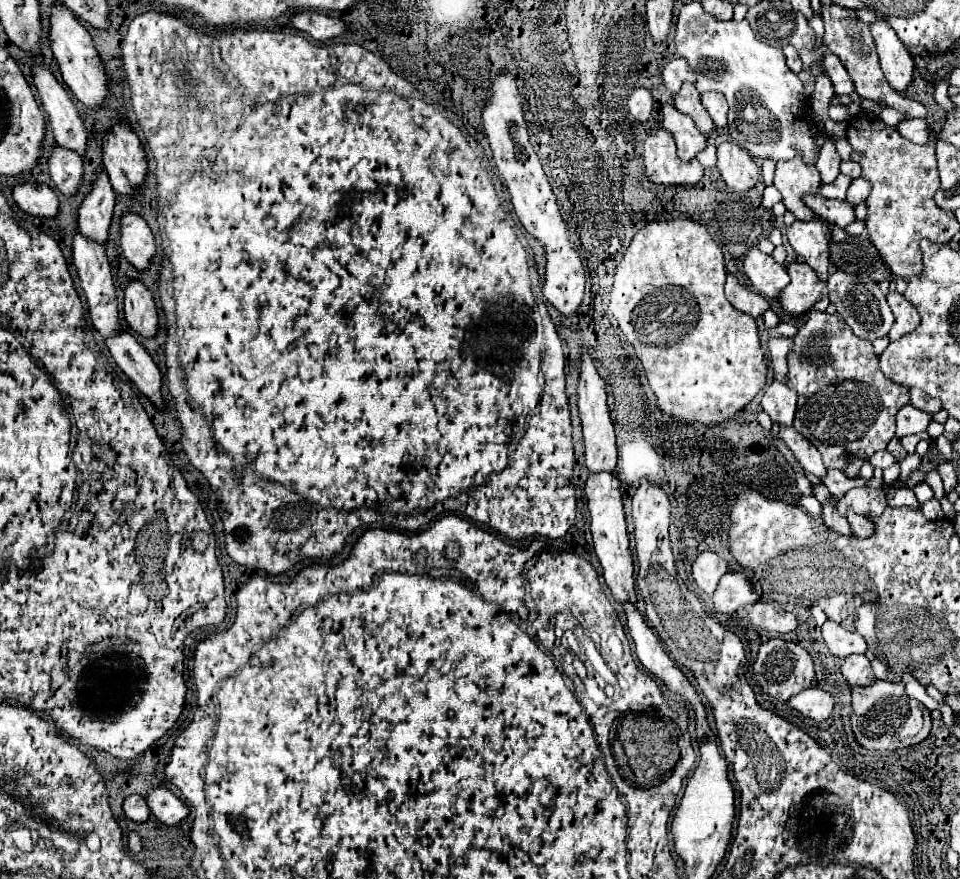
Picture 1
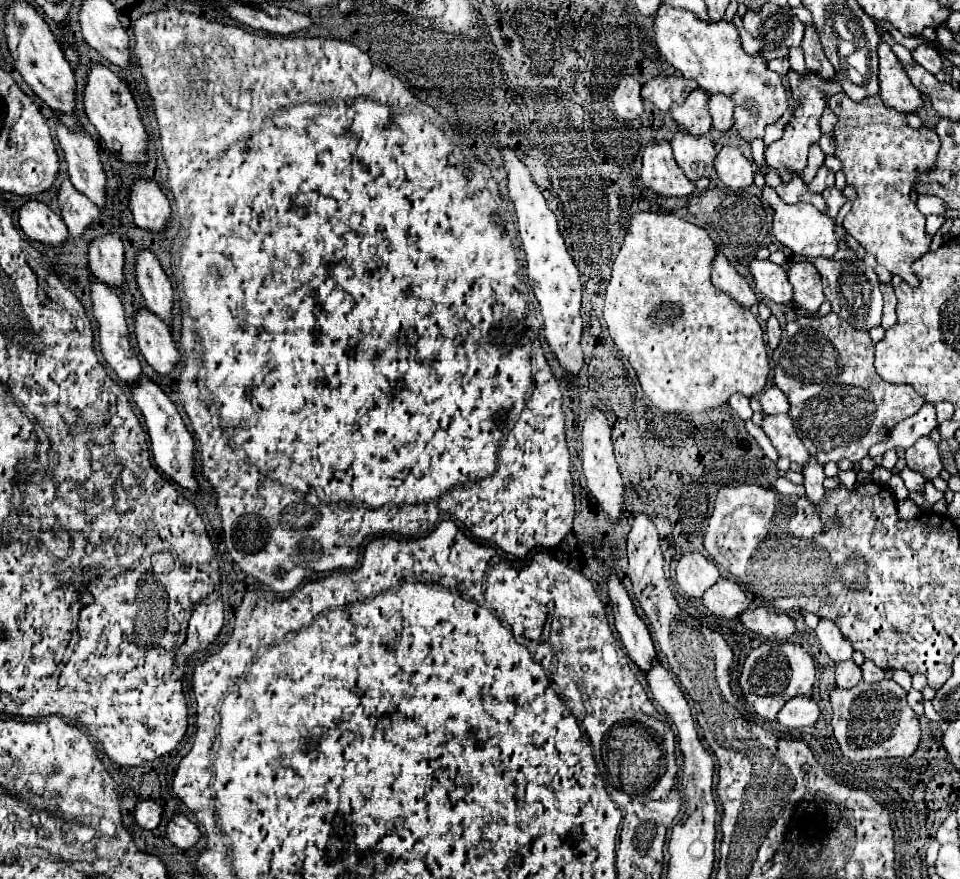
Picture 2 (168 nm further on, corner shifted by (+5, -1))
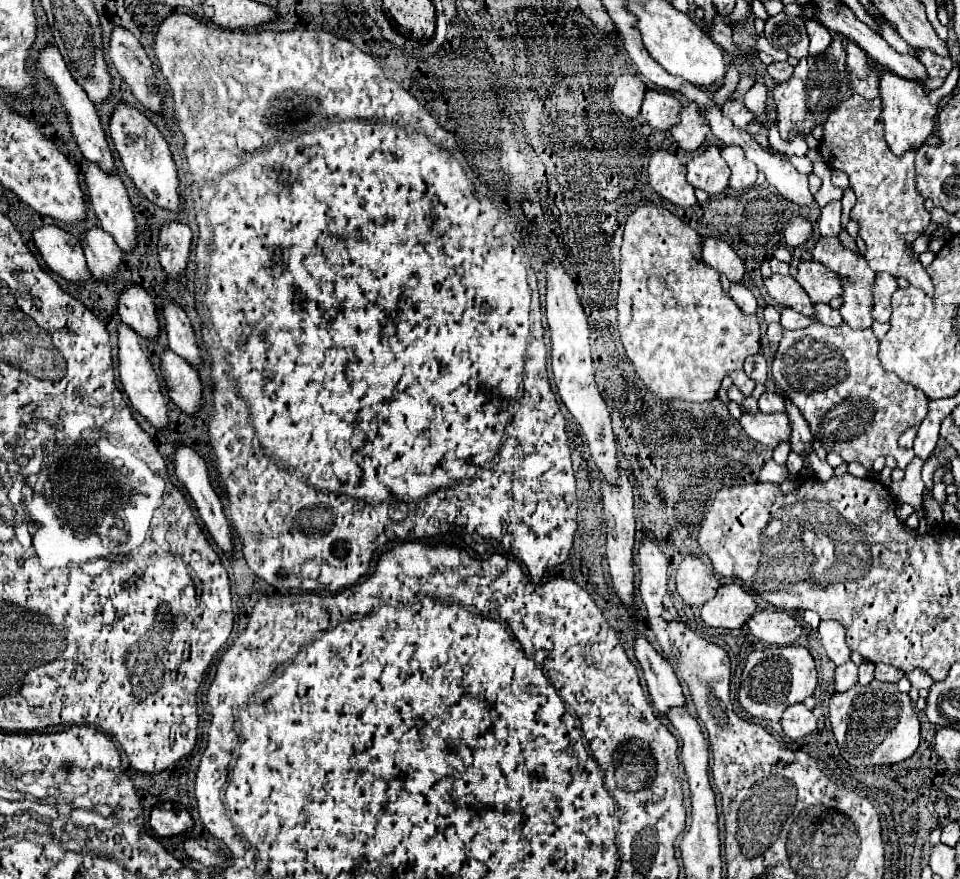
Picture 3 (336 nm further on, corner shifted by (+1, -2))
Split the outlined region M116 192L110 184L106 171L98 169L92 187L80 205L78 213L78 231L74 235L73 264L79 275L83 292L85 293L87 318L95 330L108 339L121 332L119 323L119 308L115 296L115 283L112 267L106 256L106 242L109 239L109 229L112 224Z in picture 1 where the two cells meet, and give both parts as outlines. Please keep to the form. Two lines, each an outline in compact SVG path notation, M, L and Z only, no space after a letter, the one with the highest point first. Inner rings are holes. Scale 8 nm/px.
M98 169L92 187L80 205L78 231L90 243L106 245L112 224L116 192L106 171Z
M79 231L74 235L73 242L73 264L79 275L83 292L85 293L87 318L95 330L108 339L121 332L121 324L119 323L119 308L117 296L115 296L115 283L112 267L106 256L106 248L102 244L90 243L85 236Z

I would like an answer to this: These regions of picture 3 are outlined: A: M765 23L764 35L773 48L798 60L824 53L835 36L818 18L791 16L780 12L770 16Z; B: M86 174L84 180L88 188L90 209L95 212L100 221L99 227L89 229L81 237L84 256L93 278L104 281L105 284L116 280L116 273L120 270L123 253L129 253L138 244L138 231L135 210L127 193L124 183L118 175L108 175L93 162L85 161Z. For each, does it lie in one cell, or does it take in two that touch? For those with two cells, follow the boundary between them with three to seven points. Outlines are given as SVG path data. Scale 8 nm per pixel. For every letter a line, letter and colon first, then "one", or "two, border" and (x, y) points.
A: two, border (806, 18), (804, 26), (808, 36), (809, 55)
B: two, border (99, 227), (111, 235), (117, 247), (123, 252)

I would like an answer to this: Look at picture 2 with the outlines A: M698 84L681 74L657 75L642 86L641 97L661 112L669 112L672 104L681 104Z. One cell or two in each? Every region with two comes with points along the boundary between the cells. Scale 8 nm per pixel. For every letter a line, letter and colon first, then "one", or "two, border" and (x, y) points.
A: one

